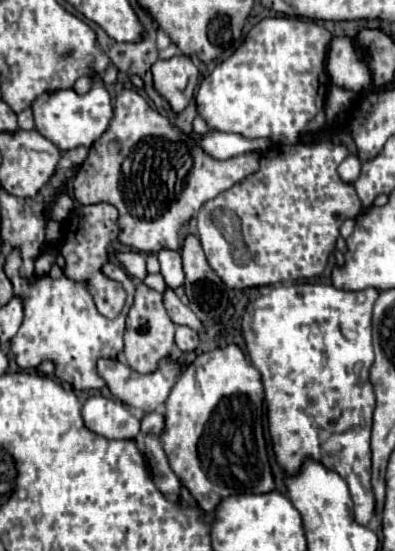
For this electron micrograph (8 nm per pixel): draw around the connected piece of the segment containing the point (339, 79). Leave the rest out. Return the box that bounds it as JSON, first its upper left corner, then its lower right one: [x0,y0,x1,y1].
[327,37,371,93]

